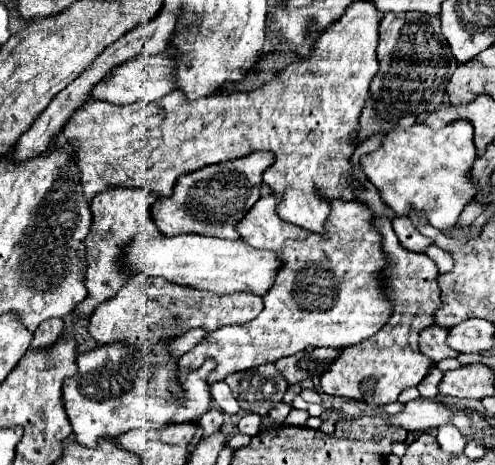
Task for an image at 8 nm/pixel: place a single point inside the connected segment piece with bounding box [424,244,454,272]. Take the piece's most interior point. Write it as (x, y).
(443, 261)

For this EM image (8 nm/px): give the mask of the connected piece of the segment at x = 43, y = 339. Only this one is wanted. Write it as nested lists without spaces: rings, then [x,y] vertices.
[[[52,318],[46,320],[42,326],[38,326],[38,330],[34,332],[34,340],[32,340],[32,348],[44,348],[54,344],[60,334],[64,332],[64,320],[62,318]]]

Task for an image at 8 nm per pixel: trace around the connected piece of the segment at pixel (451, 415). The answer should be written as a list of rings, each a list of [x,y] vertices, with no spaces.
[[[416,398],[408,404],[404,404],[404,410],[400,414],[394,414],[388,418],[392,426],[402,426],[406,430],[428,430],[438,428],[440,424],[452,420],[454,426],[470,438],[474,432],[470,430],[470,422],[464,416],[462,410],[448,410],[444,404],[440,404],[436,398]]]

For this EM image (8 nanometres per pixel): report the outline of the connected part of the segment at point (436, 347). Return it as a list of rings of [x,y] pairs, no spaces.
[[[432,324],[420,332],[420,352],[424,356],[432,358],[434,362],[450,358],[450,356],[458,356],[456,350],[450,350],[446,346],[446,330],[436,324]]]

